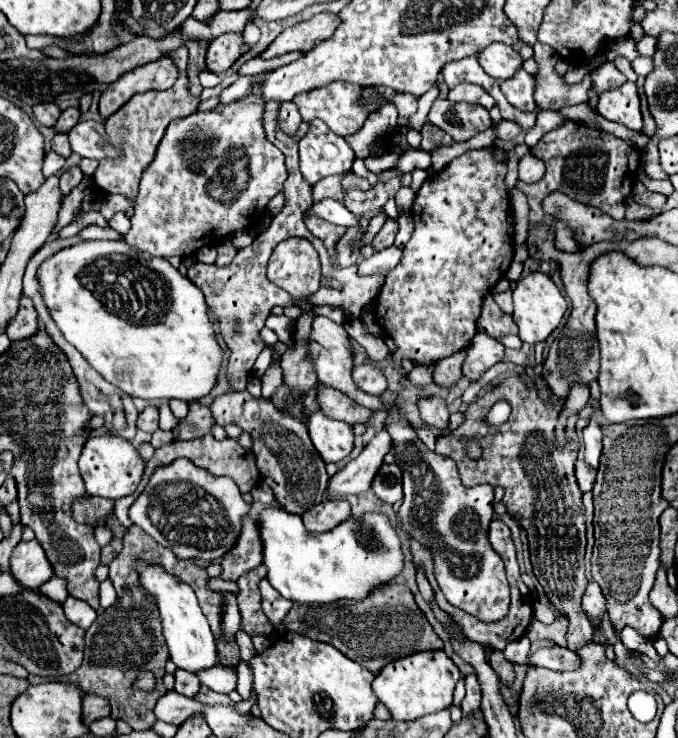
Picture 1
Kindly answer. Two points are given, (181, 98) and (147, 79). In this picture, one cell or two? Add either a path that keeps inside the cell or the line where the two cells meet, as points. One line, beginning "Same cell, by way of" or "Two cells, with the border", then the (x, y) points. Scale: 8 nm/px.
Two cells, with the border (104, 120), (107, 120), (113, 113), (121, 109), (133, 95), (150, 90), (164, 91), (170, 89), (177, 82), (177, 68), (171, 58), (164, 56)

